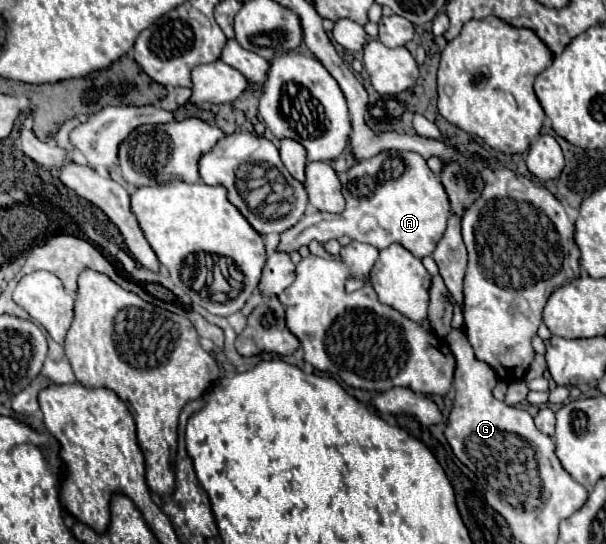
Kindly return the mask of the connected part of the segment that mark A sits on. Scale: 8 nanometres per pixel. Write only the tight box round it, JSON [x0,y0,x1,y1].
[277,150,449,258]

